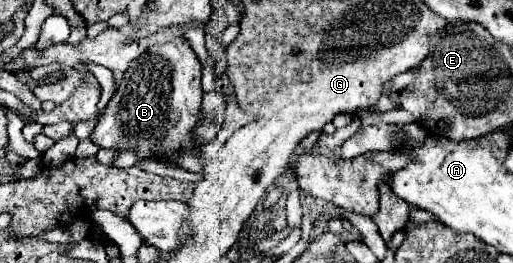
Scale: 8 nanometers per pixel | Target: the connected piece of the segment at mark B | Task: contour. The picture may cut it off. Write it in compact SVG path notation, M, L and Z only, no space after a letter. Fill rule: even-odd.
M175 38L165 44L155 44L129 64L89 140L97 148L109 150L113 150L113 142L137 146L141 160L167 158L169 150L191 144L201 114L201 96L201 62L189 42ZM123 132L127 136L125 140L121 138Z

